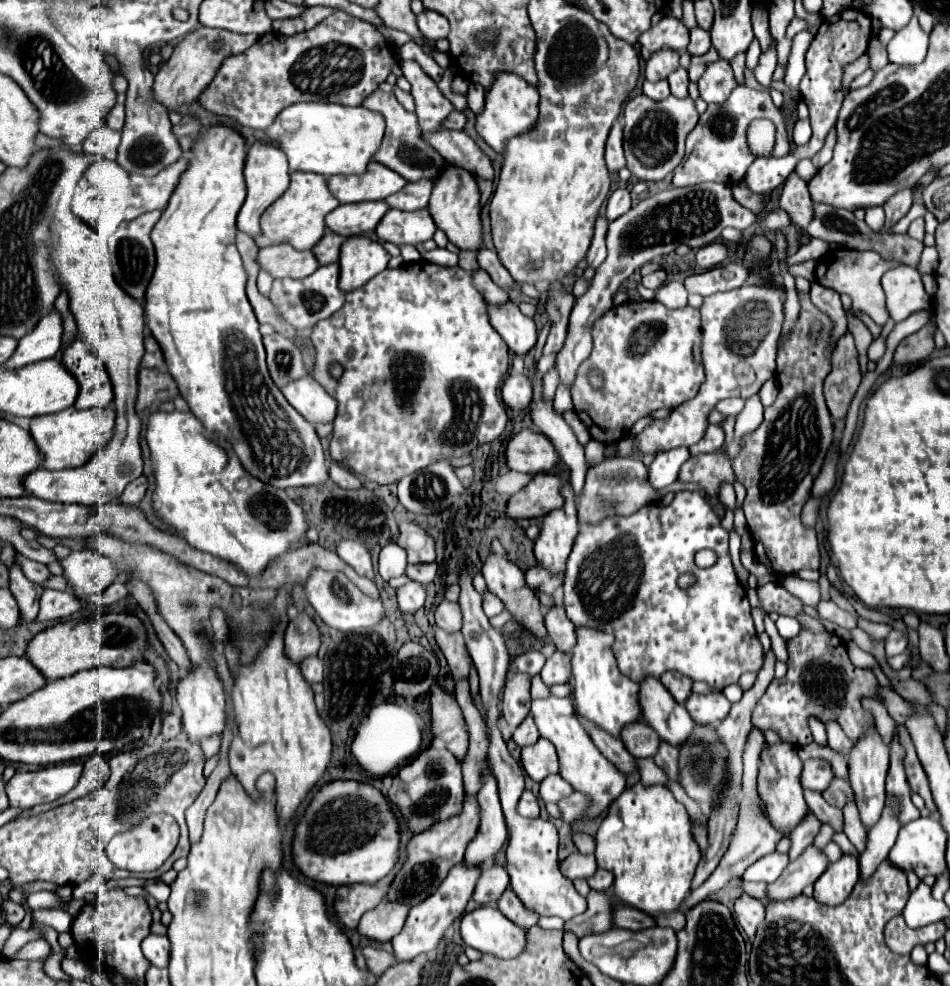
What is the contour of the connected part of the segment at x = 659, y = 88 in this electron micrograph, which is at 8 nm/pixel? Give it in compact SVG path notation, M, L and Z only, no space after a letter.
M660 80L660 82L644 82L644 94L652 100L664 100L666 96L670 96L670 88L668 88L668 82L666 80Z

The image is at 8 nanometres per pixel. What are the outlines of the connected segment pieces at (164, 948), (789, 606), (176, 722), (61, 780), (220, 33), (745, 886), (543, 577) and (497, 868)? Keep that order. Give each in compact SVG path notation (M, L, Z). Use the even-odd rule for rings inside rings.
M150 934L142 942L144 956L152 962L152 966L158 966L158 968L168 968L168 948L170 948L170 944L168 944L166 936Z
M766 584L758 588L758 600L766 612L776 612L780 616L796 616L802 612L802 602L780 584Z
M168 712L162 720L161 734L164 738L176 738L182 732L182 718L176 712Z
M54 764L34 772L20 772L14 774L12 780L6 784L6 794L12 808L32 808L36 804L54 802L56 798L70 792L80 776L82 764Z
M200 26L198 30L190 32L188 36L184 36L184 40L180 40L176 44L170 60L160 64L160 70L154 78L154 88L152 88L154 98L160 104L164 104L168 110L174 110L176 106L194 102L202 94L202 90L212 82L212 76L216 74L222 60L232 54L242 54L256 40L258 40L256 34L246 34L246 38L244 38L242 34L234 34L228 30Z
M742 882L742 892L760 898L766 904L766 884L764 882Z
M538 564L526 570L526 582L532 590L542 590L546 594L554 594L562 586L564 576L552 576L546 568L540 568Z
M490 862L484 866L472 898L478 906L490 904L490 902L496 902L508 886L510 886L510 878L508 878L506 868L496 862Z

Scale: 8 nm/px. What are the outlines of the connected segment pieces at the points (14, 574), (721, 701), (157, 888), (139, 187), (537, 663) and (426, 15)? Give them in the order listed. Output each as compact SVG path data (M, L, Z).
M12 564L10 566L10 592L14 594L20 612L22 612L22 620L32 622L38 616L38 602L40 602L40 590L36 584L28 582L28 578L24 576L20 564Z
M690 694L684 706L698 724L718 724L730 710L730 702L724 694Z
M156 883L152 885L143 886L143 888L150 894L157 902L166 902L170 895L169 885L163 883Z
M180 158L178 162L166 166L158 176L154 178L144 178L138 174L130 174L132 184L134 184L134 192L138 192L138 196L144 200L142 208L146 212L150 210L164 210L168 206L168 200L182 176L182 172L186 170L188 160Z
M530 650L530 652L522 654L518 660L514 660L512 672L516 672L516 668L518 668L518 670L522 670L522 672L528 672L528 674L536 676L536 674L542 670L544 660L546 660L546 658L542 656L542 652L538 652L538 650Z
M424 10L422 14L418 14L418 28L428 40L434 40L434 42L446 38L450 32L448 20L434 10Z

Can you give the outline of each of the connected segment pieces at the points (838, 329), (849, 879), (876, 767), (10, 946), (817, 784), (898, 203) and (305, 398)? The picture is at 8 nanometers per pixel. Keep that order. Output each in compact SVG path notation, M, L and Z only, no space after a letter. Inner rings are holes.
M812 282L810 300L824 314L828 314L828 318L834 322L834 326L830 330L830 348L834 348L838 338L846 332L846 314L844 314L842 302L840 302L840 294L836 290L832 290L832 288L826 288L826 286L818 284L818 282Z
M842 854L842 858L834 864L828 864L826 872L814 882L814 898L828 906L842 904L858 880L860 880L858 856Z
M872 724L872 732L868 732L868 736L864 736L860 742L854 742L854 746L850 750L850 758L848 758L848 774L850 774L850 782L852 782L856 800L858 800L860 818L862 818L864 826L868 826L868 828L880 820L880 814L884 808L886 772L888 772L888 746L884 744L882 736L878 734L876 726Z
M20 926L12 928L10 938L4 942L2 956L4 956L4 958L16 958L18 950L20 950L26 942L36 940L36 938L42 938L42 936L40 936L36 930L32 930L32 928L20 928Z
M806 760L802 768L800 784L802 788L822 792L824 788L828 788L832 778L834 778L834 772L826 760Z
M912 188L908 190L900 190L898 194L894 194L886 204L884 204L884 210L886 210L886 222L884 222L884 228L892 228L902 216L908 214L910 206L912 206Z
M304 376L282 388L286 400L312 424L332 422L336 416L336 400L312 378Z

